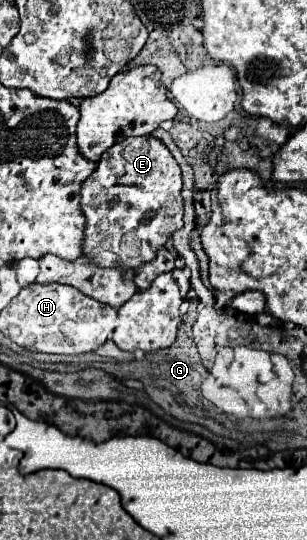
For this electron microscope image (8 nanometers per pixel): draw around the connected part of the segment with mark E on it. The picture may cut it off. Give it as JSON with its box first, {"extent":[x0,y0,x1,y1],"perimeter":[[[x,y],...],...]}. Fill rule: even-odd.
{"extent":[80,137,182,269],"perimeter":[[[128,137],[112,145],[100,161],[96,171],[82,183],[80,207],[86,217],[82,237],[82,255],[98,267],[128,267],[138,269],[152,261],[156,251],[182,227],[182,171],[166,145],[156,137]]]}

